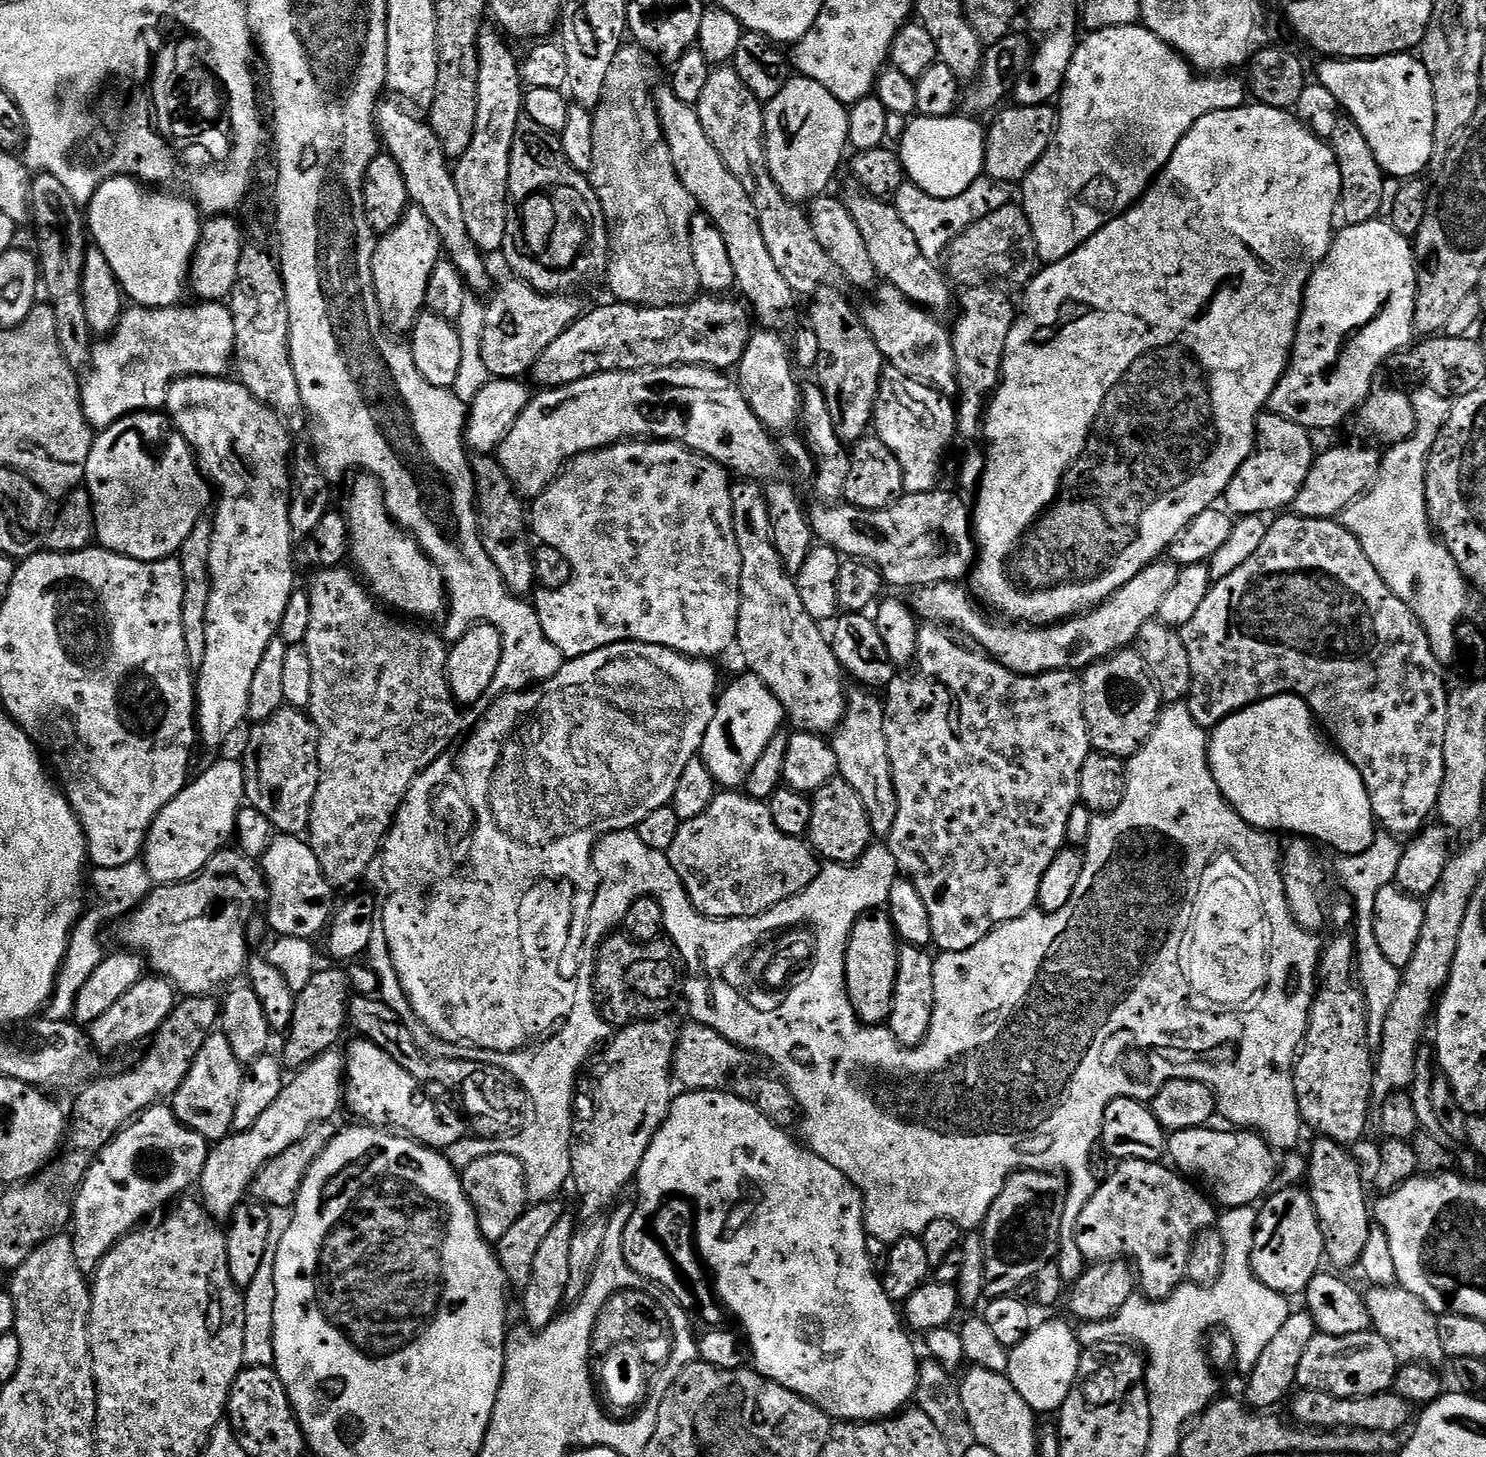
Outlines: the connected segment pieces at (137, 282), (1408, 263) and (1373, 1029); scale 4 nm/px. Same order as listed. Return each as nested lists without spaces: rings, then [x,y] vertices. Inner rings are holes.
[[[108,176],[101,179],[98,190],[94,194],[94,198],[86,206],[86,228],[90,233],[90,240],[95,247],[102,250],[102,254],[106,254],[106,262],[110,262],[110,270],[114,270],[116,275],[116,283],[119,284],[121,292],[133,305],[142,308],[174,308],[181,303],[180,300],[186,296],[186,285],[190,280],[192,271],[192,256],[196,253],[196,247],[200,241],[200,233],[202,231],[202,215],[197,205],[193,203],[187,195],[171,196],[168,192],[156,192],[160,190],[149,190],[135,176]]]
[[[1384,218],[1361,225],[1344,224],[1341,229],[1333,235],[1326,258],[1312,271],[1304,287],[1304,308],[1300,312],[1288,368],[1278,386],[1274,386],[1266,405],[1267,411],[1309,430],[1336,428],[1351,412],[1353,415],[1372,393],[1377,383],[1376,371],[1392,355],[1393,359],[1405,351],[1417,335],[1414,314],[1418,261],[1413,241],[1398,234]]]
[[[1380,834],[1370,846],[1370,850],[1357,856],[1340,856],[1340,865],[1337,868],[1335,865],[1334,868],[1335,875],[1338,880],[1340,875],[1345,890],[1356,899],[1354,943],[1358,953],[1358,983],[1364,993],[1364,1000],[1368,1003],[1368,1031],[1376,1038],[1384,1035],[1384,1023],[1399,992],[1402,972],[1388,961],[1386,954],[1382,954],[1378,938],[1374,936],[1374,900],[1378,898],[1378,890],[1395,881],[1401,851],[1402,844],[1397,837]]]

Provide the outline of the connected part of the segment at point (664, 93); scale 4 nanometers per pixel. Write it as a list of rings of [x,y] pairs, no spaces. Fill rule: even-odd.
[[[670,86],[657,87],[654,95],[660,125],[664,130],[664,141],[670,146],[674,170],[695,200],[695,207],[703,215],[710,217],[718,230],[722,230],[726,254],[730,254],[730,263],[734,265],[736,288],[744,291],[743,299],[751,315],[757,321],[760,319],[765,329],[783,329],[783,324],[792,320],[792,311],[796,308],[798,297],[790,290],[786,278],[782,278],[778,266],[774,266],[770,259],[770,250],[766,250],[756,211],[742,182],[738,182],[738,178],[730,174],[726,162],[722,162],[722,154],[718,154],[718,150],[714,150],[714,145],[710,143],[710,138],[706,138],[706,130],[702,130],[702,122],[693,105],[674,98],[674,90]]]

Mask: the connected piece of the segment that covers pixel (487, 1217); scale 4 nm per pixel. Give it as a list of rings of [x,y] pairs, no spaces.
[[[489,1151],[487,1155],[470,1161],[465,1168],[462,1168],[462,1179],[464,1193],[476,1212],[484,1239],[489,1242],[499,1242],[502,1234],[506,1234],[510,1226],[518,1222],[525,1208],[529,1207],[528,1187],[524,1173],[524,1160],[521,1157],[512,1156],[509,1152],[494,1151]]]

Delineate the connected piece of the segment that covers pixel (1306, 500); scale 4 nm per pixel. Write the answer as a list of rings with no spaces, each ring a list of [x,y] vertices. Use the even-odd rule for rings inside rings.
[[[1344,444],[1341,448],[1326,449],[1321,456],[1319,453],[1312,461],[1310,474],[1306,474],[1306,482],[1302,482],[1302,490],[1298,490],[1298,498],[1294,498],[1290,506],[1291,511],[1297,516],[1319,520],[1339,517],[1379,477],[1382,452],[1379,447],[1376,448],[1367,448],[1364,444]]]

